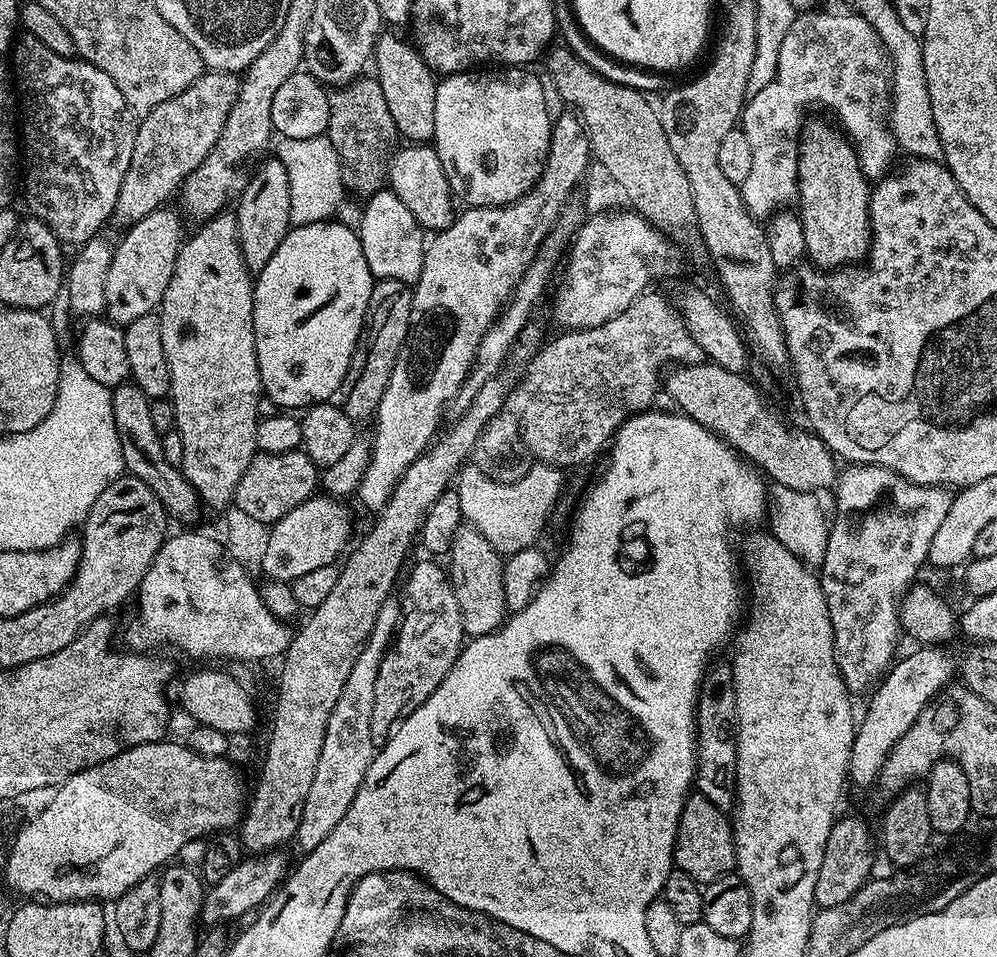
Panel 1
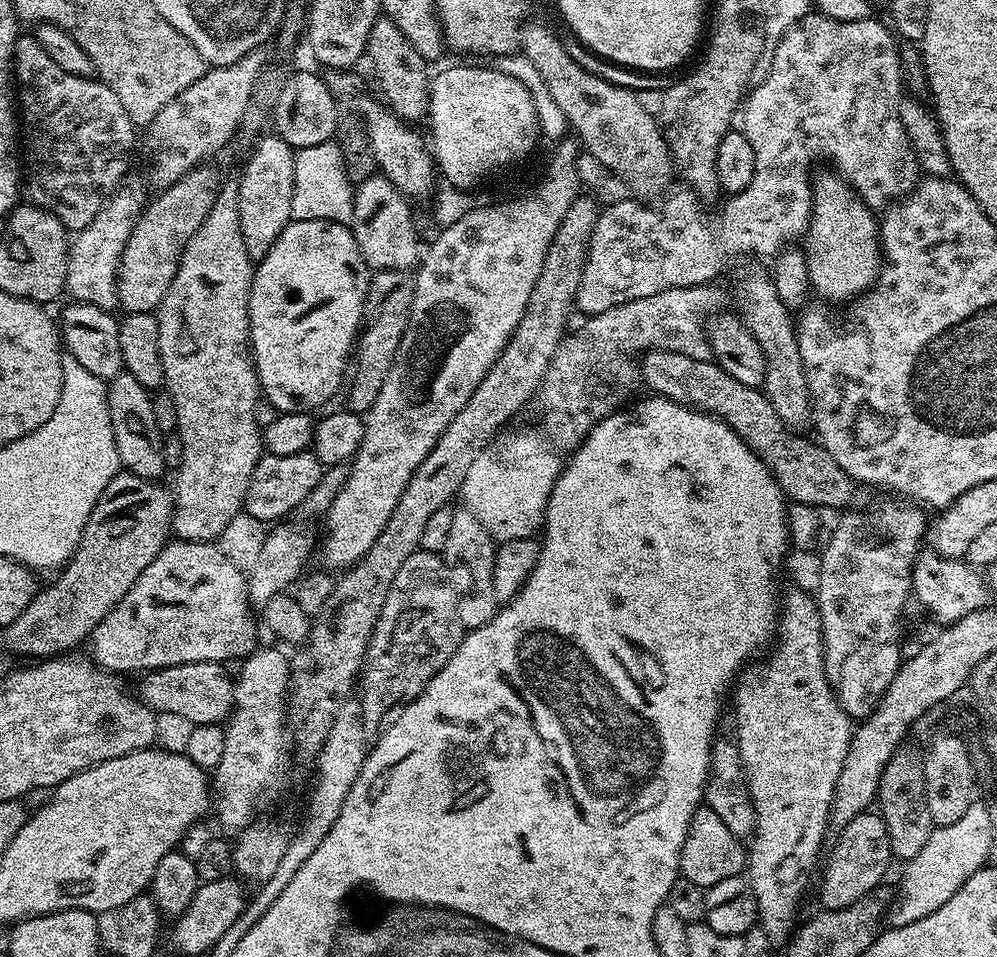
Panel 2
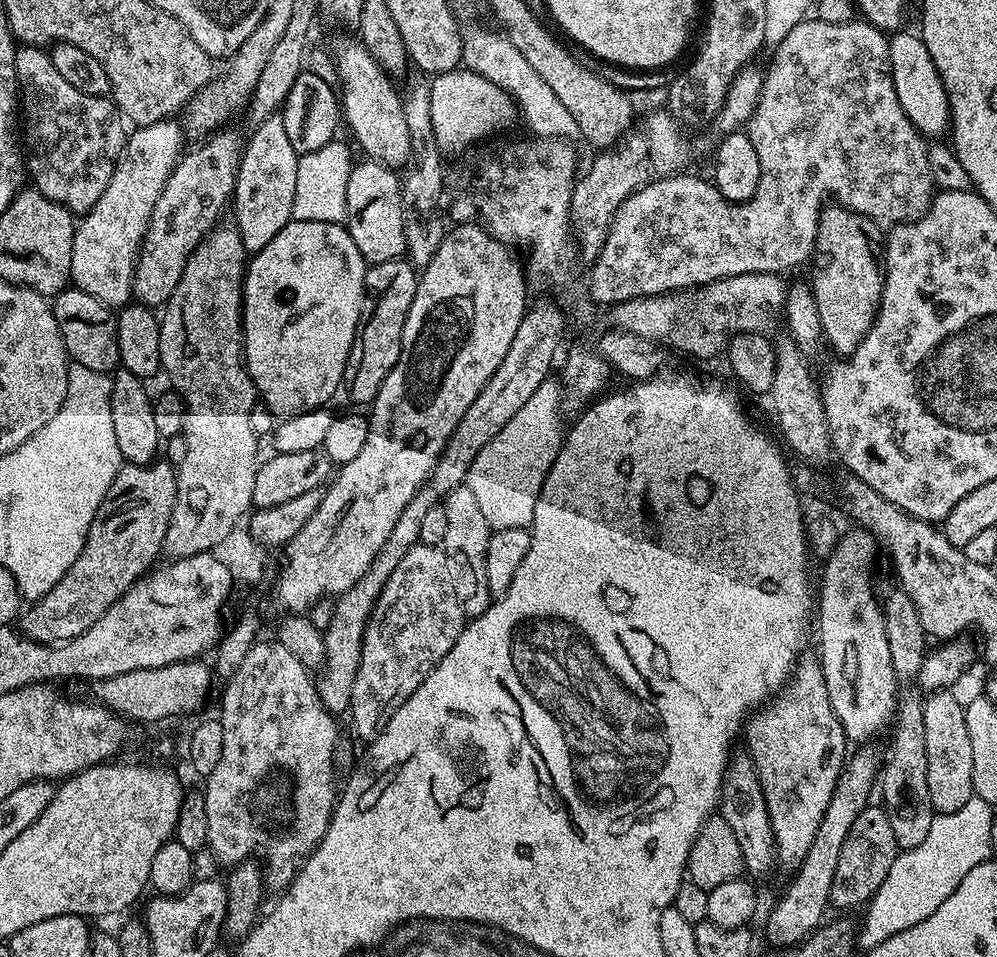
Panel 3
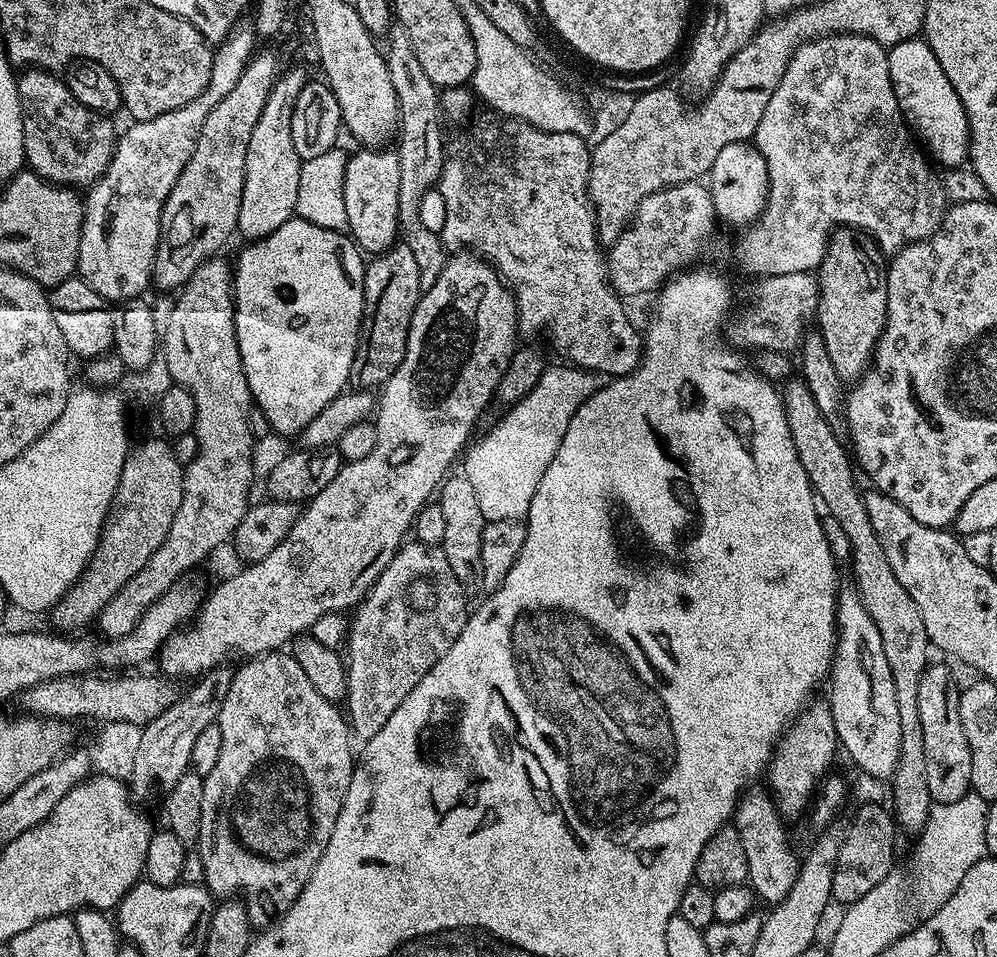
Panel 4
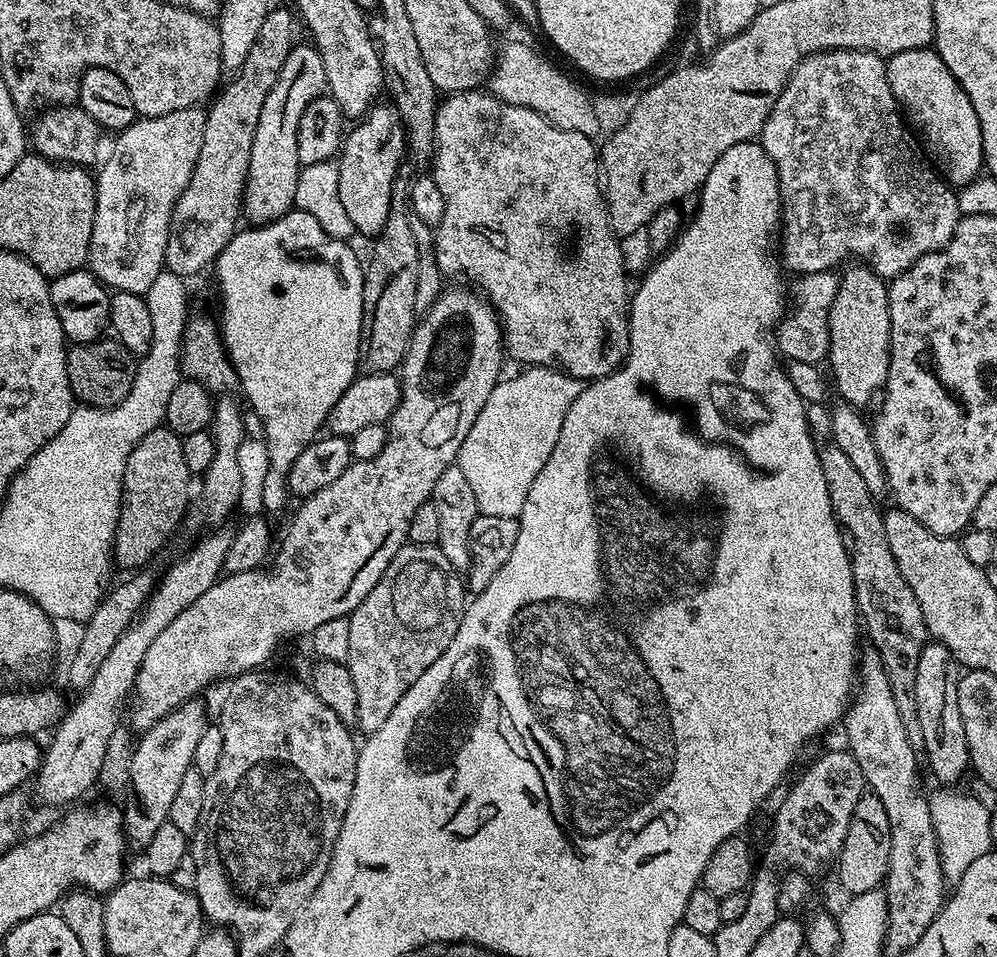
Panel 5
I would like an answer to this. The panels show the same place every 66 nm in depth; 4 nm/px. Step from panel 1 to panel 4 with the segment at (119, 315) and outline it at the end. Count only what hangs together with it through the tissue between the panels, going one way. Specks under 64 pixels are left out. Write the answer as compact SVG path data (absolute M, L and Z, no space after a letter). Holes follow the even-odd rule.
M257 51L245 64L238 86L206 114L194 154L190 154L190 162L178 174L178 182L174 182L174 190L170 190L164 203L160 241L152 267L151 283L155 287L183 288L202 261L217 255L220 247L234 236L246 178L246 146L250 146L250 134L258 126L262 106L266 106L270 90L276 84L279 68L274 53Z

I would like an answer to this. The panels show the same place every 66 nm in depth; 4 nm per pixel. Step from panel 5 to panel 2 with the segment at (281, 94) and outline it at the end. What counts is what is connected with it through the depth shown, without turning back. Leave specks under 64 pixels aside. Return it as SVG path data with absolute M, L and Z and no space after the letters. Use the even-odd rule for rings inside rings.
M261 135L254 151L247 157L249 160L244 173L238 179L242 238L246 238L246 250L253 261L259 262L267 254L278 234L282 234L284 227L292 220L295 157L294 149L281 136Z

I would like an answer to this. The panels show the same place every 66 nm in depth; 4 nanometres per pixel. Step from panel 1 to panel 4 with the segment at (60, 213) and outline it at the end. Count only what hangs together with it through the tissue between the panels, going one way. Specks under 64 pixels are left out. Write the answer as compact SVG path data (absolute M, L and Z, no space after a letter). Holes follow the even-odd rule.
M48 70L19 73L16 89L24 119L24 159L27 167L49 184L84 190L99 180L112 161L118 128L108 121L111 119L105 113L82 106L70 94L67 83L56 76L59 75Z

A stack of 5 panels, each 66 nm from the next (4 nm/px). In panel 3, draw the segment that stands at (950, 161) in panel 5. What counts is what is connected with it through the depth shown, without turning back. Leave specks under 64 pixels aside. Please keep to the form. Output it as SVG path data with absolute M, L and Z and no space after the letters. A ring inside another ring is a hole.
M897 30L891 33L888 49L890 50L890 66L894 78L894 94L898 94L898 102L902 102L902 110L906 110L906 118L916 127L916 131L925 138L940 138L950 128L948 99L942 86L942 78L934 66L934 58L930 58L930 50L926 50L926 42L915 31Z

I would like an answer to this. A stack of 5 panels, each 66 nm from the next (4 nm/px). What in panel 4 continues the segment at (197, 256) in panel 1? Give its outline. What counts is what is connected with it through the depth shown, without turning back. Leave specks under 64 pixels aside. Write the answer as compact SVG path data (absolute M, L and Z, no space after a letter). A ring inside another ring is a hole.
M217 254L209 259L203 260L198 266L198 270L194 270L194 274L190 274L190 278L185 282L184 287L179 289L176 305L168 314L168 326L162 330L162 359L166 362L170 374L175 383L181 384L186 390L190 390L194 394L194 404L196 406L196 427L194 429L198 438L198 450L200 451L195 458L186 465L184 470L184 493L182 494L182 506L178 506L178 514L174 514L174 522L170 526L170 534L166 534L166 538L162 538L162 546L158 546L158 550L154 550L154 554L150 558L150 562L146 562L146 566L142 566L142 570L138 570L138 574L134 574L134 578L130 578L130 582L126 582L126 586L122 586L122 590L118 590L118 594L114 594L114 598L110 598L110 602L106 602L106 606L100 611L98 617L98 625L100 624L100 636L117 640L122 638L130 630L134 630L134 626L142 618L145 610L160 598L167 588L172 587L181 579L183 572L191 570L195 564L203 565L207 561L212 550L217 549L222 543L229 542L236 535L236 527L238 522L242 522L242 514L246 514L246 510L250 507L250 499L248 500L248 491L252 488L252 445L254 439L251 434L251 428L248 425L248 419L254 407L254 401L250 394L250 386L246 382L246 374L242 370L242 358L238 350L238 338L236 337L236 305L234 303L234 268L231 263L228 264L223 260L223 255Z

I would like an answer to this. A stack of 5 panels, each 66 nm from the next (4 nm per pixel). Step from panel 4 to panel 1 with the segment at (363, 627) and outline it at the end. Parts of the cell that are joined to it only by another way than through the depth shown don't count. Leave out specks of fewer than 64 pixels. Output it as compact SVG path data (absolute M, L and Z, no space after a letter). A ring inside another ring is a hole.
M424 558L421 564L414 565L412 569L409 567L402 580L404 593L398 596L400 623L382 658L378 682L374 682L374 714L370 714L370 734L377 746L387 744L396 725L418 710L418 706L422 706L426 698L438 690L466 643L456 589L449 573L445 569L443 572L436 564L439 563L435 559Z

